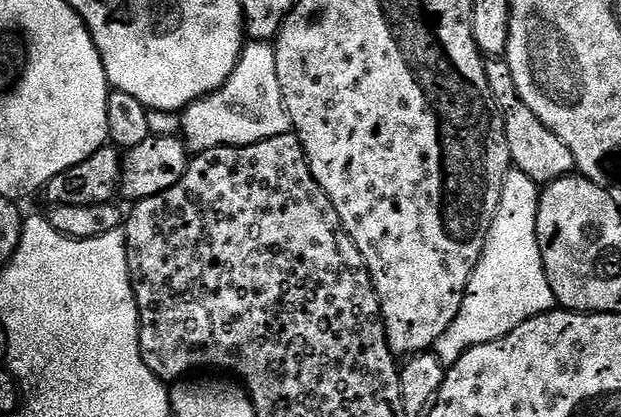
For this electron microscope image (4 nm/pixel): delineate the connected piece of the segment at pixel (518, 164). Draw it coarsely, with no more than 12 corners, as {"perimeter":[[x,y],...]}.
{"perimeter":[[506,61],[485,76],[511,165],[540,184],[570,178],[573,152],[521,100]]}

